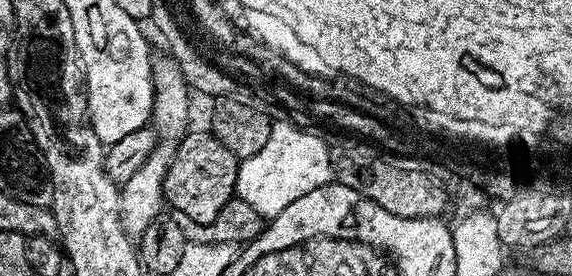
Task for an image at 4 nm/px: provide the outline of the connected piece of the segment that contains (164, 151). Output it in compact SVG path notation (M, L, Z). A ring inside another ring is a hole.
M158 53L153 59L153 117L151 125L154 131L159 132L160 141L154 145L144 164L120 187L121 191L121 223L126 233L133 240L140 240L143 232L147 232L147 224L151 224L163 210L165 193L161 185L169 167L169 160L177 151L177 144L185 137L190 129L189 123L189 97L191 91L185 82L183 72L174 58L168 53Z

